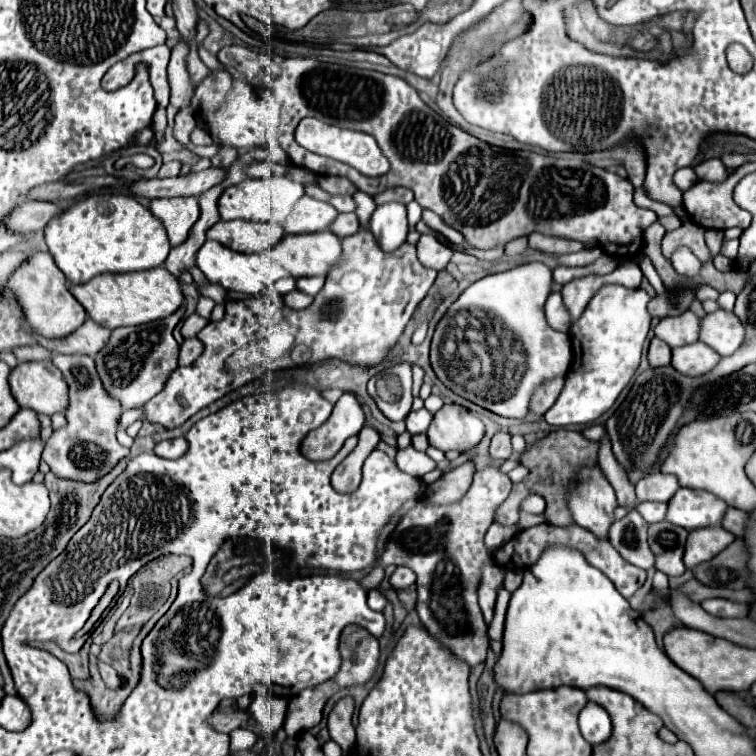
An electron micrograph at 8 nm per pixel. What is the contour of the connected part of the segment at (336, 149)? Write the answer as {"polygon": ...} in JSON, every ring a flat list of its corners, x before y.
{"polygon":[[303,118,295,130,295,140,303,148,307,148,315,154,321,154,321,156,327,156,327,158,333,158,333,160,339,160,339,162,345,162,345,164,357,168,365,176,375,178,375,176,383,176,385,172,389,172,389,160,381,154,375,138,369,134,357,134,357,132,349,134,347,128,339,128,339,126,321,122,317,118]]}

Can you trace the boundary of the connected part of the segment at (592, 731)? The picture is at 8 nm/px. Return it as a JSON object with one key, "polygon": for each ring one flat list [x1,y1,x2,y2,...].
{"polygon":[[589,702,579,714,579,728,589,744,601,744,611,736,609,714,601,706]]}

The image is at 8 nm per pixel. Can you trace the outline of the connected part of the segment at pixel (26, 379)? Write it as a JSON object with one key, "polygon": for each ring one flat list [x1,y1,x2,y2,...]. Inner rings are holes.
{"polygon":[[23,362,15,370,11,370,9,386,19,402,21,408,31,408,37,414,53,416,53,414,65,414,69,408,69,386,63,380,63,374,53,366,53,362]]}

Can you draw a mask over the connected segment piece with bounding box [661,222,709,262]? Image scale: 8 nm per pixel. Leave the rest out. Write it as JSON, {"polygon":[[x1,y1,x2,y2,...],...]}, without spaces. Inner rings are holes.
{"polygon":[[685,222,681,228,667,232,663,236,663,242,661,242,661,252,663,252,665,258,671,258,673,250,679,248,679,246,691,248,693,254,701,262,709,260,709,250,705,246,705,228,703,226,697,226,693,222]]}

